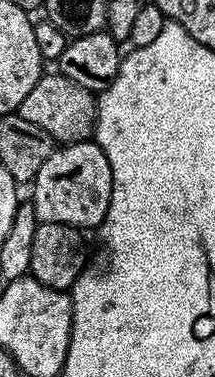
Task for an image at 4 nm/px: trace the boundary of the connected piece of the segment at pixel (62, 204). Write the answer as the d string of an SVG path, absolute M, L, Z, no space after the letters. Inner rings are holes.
M97 141L67 142L44 160L32 183L32 201L39 222L68 224L79 228L101 227L112 200L112 168Z

